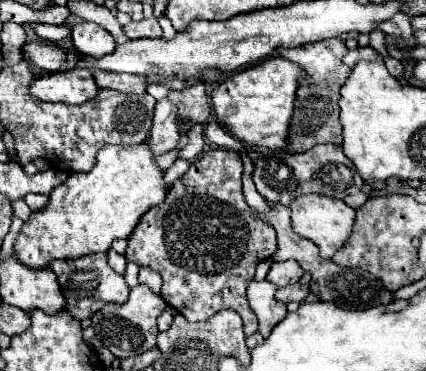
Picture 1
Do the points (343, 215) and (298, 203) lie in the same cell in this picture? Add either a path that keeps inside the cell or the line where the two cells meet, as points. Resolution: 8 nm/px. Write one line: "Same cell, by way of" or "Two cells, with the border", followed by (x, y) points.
Same cell, by way of (304, 204)

